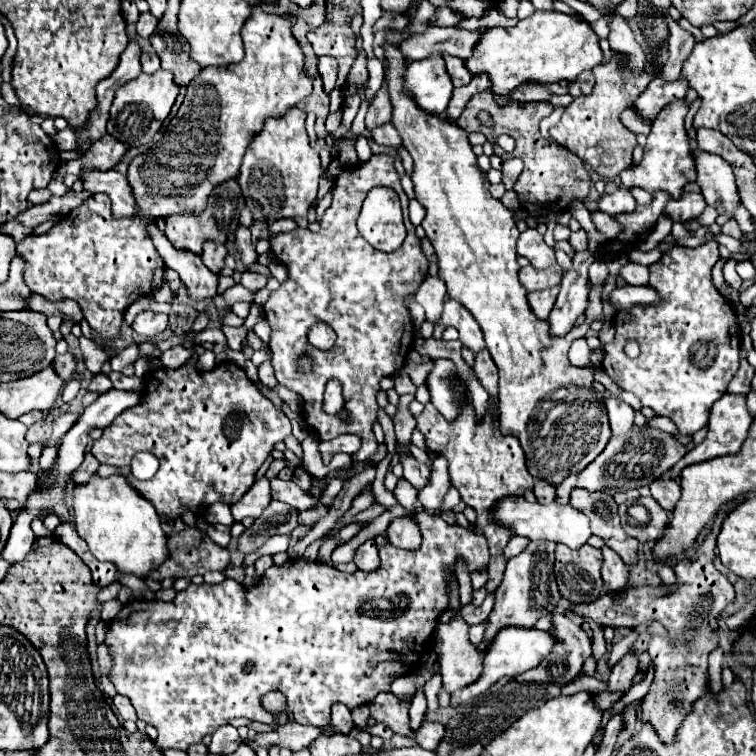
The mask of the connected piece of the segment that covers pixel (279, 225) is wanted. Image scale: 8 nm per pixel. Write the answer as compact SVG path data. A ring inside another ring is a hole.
M282 218L282 220L276 220L270 224L270 234L274 232L290 232L292 228L296 228L298 224L292 220L292 218ZM294 224L294 226L292 226Z

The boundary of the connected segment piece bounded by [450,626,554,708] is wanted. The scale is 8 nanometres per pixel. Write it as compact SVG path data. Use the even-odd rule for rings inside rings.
M506 626L504 630L500 630L500 634L496 634L496 640L492 640L492 646L486 648L486 652L484 652L484 670L482 670L480 678L476 682L468 684L466 688L456 690L450 698L450 706L456 708L460 704L470 702L478 694L484 694L502 676L518 676L526 670L536 668L542 662L542 658L552 650L552 644L554 644L554 636L548 634L548 632L540 632L536 628L524 630L520 626Z

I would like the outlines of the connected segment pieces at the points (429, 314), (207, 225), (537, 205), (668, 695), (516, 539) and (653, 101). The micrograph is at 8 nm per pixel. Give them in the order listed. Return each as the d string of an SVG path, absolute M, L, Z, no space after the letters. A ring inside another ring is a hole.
M428 276L422 282L420 290L416 292L416 302L426 310L426 320L430 320L434 324L440 320L444 296L446 296L446 286L444 286L442 278Z
M230 178L228 182L222 182L220 186L216 186L216 190L212 190L212 194L208 198L208 206L200 214L172 214L172 216L164 218L164 226L166 226L164 234L176 248L186 248L186 250L200 254L204 240L226 242L226 238L238 226L238 218L240 218L244 204L246 202L244 202L244 196L240 194L240 186L238 186L236 178Z
M482 91L468 102L468 106L464 108L464 114L456 120L456 122L460 122L460 126L466 132L484 132L488 136L488 140L492 140L500 134L510 134L516 140L516 148L510 156L522 158L524 170L522 170L516 186L514 186L514 190L520 198L522 208L526 208L536 218L568 208L568 204L574 198L584 200L588 196L588 190L590 190L590 176L588 176L588 170L584 168L584 162L576 154L564 150L562 146L544 140L538 132L538 122L544 116L552 114L552 110L554 110L554 106L550 102L508 100L508 106L500 106L490 91ZM488 108L490 108L490 114L492 114L492 126L490 128L482 126L476 120L478 112L480 110L488 112Z
M742 498L722 506L714 520L712 534L706 536L704 544L696 548L690 560L680 560L674 566L678 576L678 584L674 588L628 588L624 590L624 598L620 598L620 602L612 602L612 598L604 594L596 602L588 602L584 606L570 604L570 610L576 616L588 616L604 626L636 628L648 620L658 620L672 632L672 640L656 636L656 646L648 646L656 674L650 692L642 700L642 722L652 724L664 742L672 742L676 726L680 726L680 718L684 718L690 712L692 702L696 702L708 690L708 654L718 644L712 628L716 626L720 612L734 600L734 586L716 570L712 558L716 552L716 536L722 520L740 500Z
M512 536L510 538L510 542L508 542L508 546L504 548L504 558L506 560L510 560L510 558L514 558L514 556L518 556L526 546L528 546L528 538L520 538L520 536Z
M654 76L654 80L646 86L646 90L636 98L634 108L648 120L654 120L656 114L670 102L684 98L688 90L688 82L676 80L676 82L664 82L664 78Z

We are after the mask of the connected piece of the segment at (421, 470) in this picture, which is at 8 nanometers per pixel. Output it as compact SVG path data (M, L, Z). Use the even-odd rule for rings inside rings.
M396 450L400 454L400 462L404 466L404 478L408 478L408 482L416 488L416 490L422 490L430 478L430 470L426 464L418 462L412 454L404 456L400 450Z

